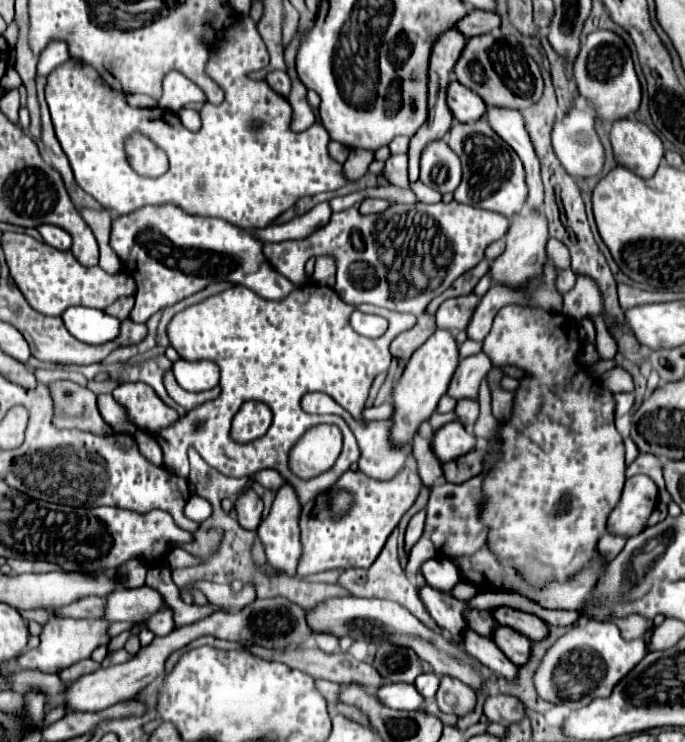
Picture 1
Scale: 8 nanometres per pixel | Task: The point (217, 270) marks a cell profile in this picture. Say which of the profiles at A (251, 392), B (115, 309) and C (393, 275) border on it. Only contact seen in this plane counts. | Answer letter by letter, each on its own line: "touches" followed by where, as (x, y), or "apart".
A: touches (265, 297)
B: touches (132, 306)
C: touches (275, 269)

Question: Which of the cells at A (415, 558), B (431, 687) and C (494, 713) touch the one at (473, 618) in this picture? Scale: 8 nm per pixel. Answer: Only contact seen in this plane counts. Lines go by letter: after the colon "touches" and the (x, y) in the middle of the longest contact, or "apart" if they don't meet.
A: apart
B: apart
C: apart

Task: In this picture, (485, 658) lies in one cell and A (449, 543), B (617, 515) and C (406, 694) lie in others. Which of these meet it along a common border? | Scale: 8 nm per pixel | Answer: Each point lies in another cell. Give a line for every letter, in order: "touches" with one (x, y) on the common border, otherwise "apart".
A: apart
B: apart
C: apart

